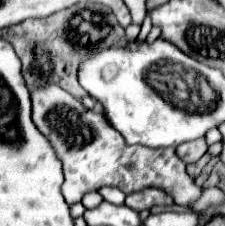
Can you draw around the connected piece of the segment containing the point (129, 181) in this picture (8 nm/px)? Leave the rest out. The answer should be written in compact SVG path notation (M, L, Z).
M46 83L32 89L32 121L38 131L48 137L58 159L64 165L64 185L62 195L68 205L74 205L88 191L98 191L104 185L118 187L120 191L134 193L146 187L160 187L174 197L176 205L188 205L196 201L202 189L188 177L186 163L176 157L176 151L170 147L150 149L150 147L128 147L124 139L112 125L104 113L94 113L86 109L76 97L64 91L58 85Z

